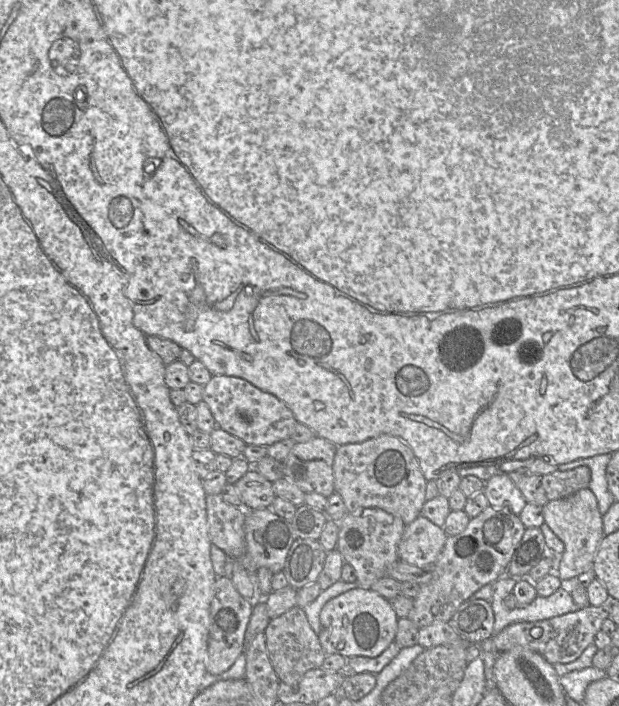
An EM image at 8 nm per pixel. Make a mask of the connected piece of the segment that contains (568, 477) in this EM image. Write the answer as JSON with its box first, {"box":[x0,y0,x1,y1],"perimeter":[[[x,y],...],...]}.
{"box":[507,466,591,506],"perimeter":[[[587,466],[567,471],[557,470],[550,474],[510,472],[507,475],[519,488],[527,503],[539,506],[588,488],[591,480],[591,470]]]}

